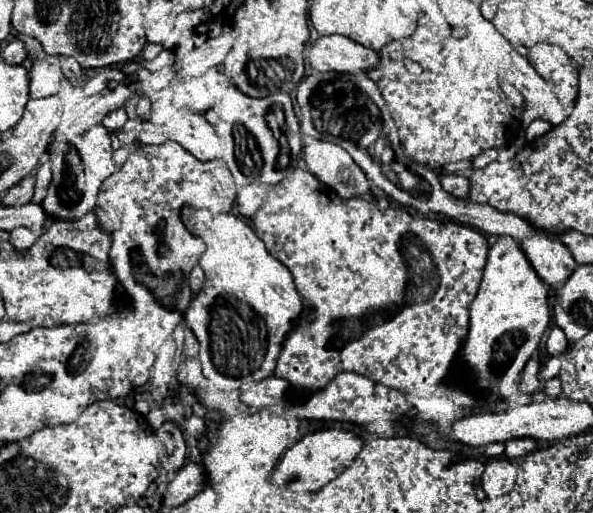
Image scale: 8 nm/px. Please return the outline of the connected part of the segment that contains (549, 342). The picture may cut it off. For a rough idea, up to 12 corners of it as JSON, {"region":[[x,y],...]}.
{"region":[[560,328],[546,334],[546,350],[562,356],[568,348],[568,338]]}

